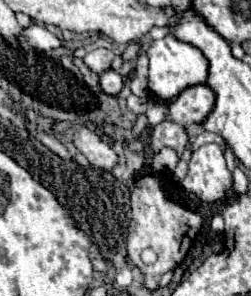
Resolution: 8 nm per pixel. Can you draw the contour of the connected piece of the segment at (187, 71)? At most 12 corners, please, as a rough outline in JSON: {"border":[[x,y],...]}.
{"border":[[172,35],[154,41],[148,87],[170,99],[206,81],[208,61]]}

